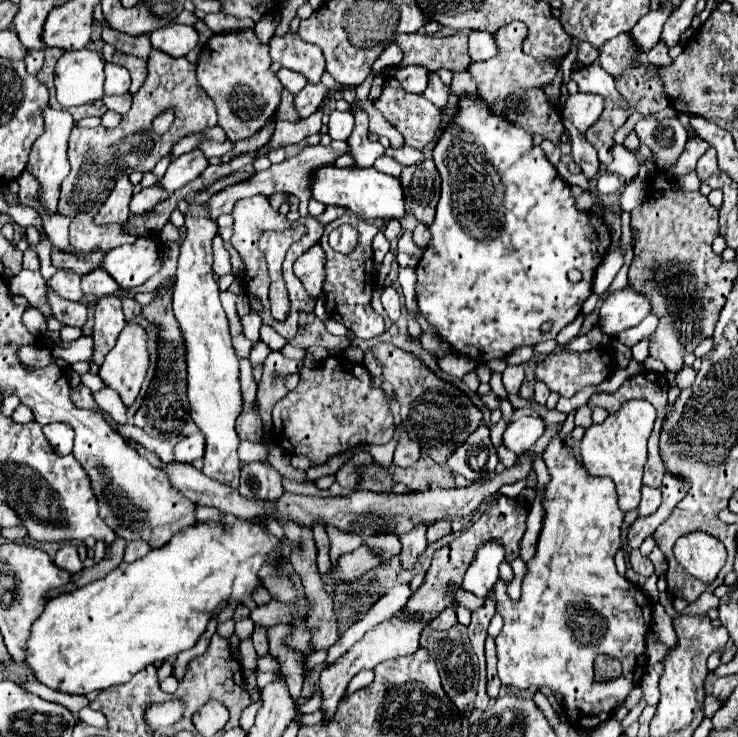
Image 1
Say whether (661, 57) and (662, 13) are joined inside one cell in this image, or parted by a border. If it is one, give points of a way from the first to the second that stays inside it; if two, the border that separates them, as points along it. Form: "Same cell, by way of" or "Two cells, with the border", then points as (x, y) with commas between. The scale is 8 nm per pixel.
Two cells, with the border (644, 55), (646, 53), (649, 53), (654, 48), (654, 45), (660, 40), (660, 38)

